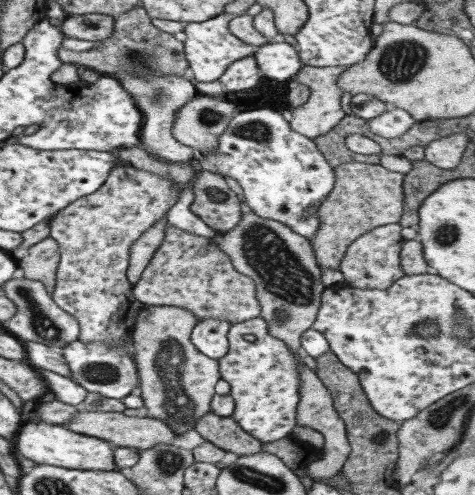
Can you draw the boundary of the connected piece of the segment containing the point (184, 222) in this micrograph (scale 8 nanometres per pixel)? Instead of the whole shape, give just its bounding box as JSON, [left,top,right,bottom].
[166,160,217,238]

